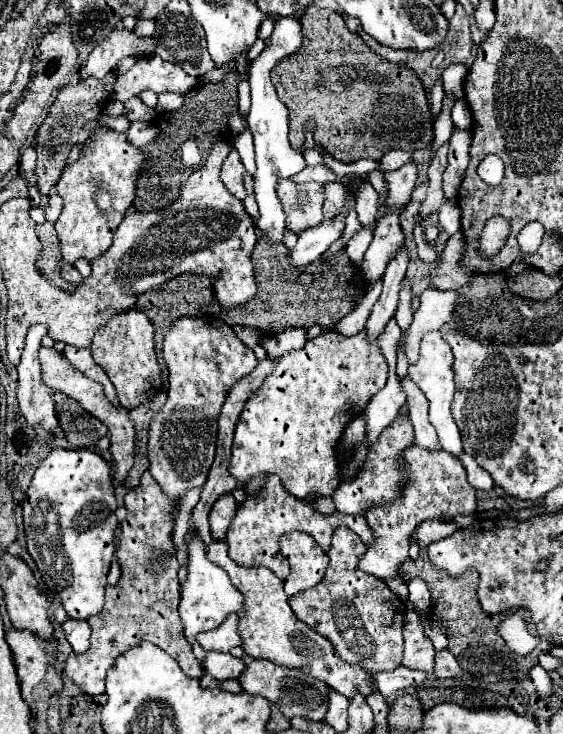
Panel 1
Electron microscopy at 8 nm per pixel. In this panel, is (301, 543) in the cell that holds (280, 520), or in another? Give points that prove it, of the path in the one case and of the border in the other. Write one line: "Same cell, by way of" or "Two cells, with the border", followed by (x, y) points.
Two cells, with the border (280, 549), (279, 538), (283, 534), (291, 533), (294, 531), (310, 534), (313, 537), (313, 540), (317, 542), (318, 547), (320, 547), (320, 549)

